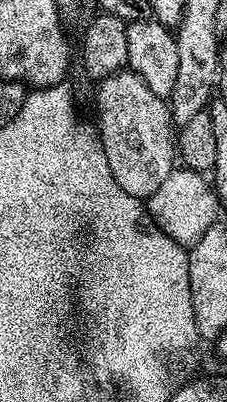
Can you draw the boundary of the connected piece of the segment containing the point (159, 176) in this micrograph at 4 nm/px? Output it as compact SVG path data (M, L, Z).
M127 68L99 79L97 86L100 86L96 90L96 122L100 125L98 137L110 171L123 191L147 200L162 187L178 158L169 103L154 96L154 92L146 88L142 76Z

